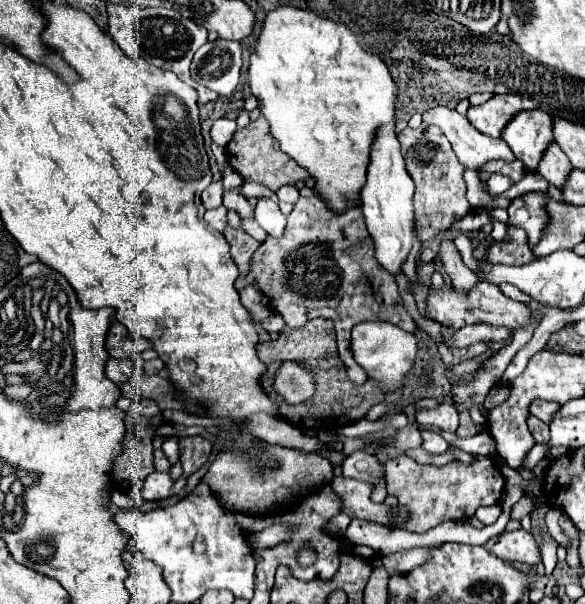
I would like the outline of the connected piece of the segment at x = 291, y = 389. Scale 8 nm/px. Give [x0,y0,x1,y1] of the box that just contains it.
[272,361,316,405]

